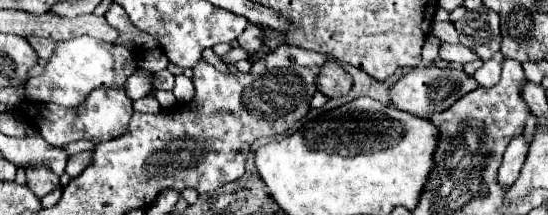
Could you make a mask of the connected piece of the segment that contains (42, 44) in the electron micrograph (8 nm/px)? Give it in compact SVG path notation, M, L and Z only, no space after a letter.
M31 37L29 43L31 43L31 47L37 51L37 55L39 55L41 59L45 59L45 61L51 59L51 55L53 55L53 51L55 51L55 47L57 47L55 41L51 41L51 39L39 39L39 37Z

